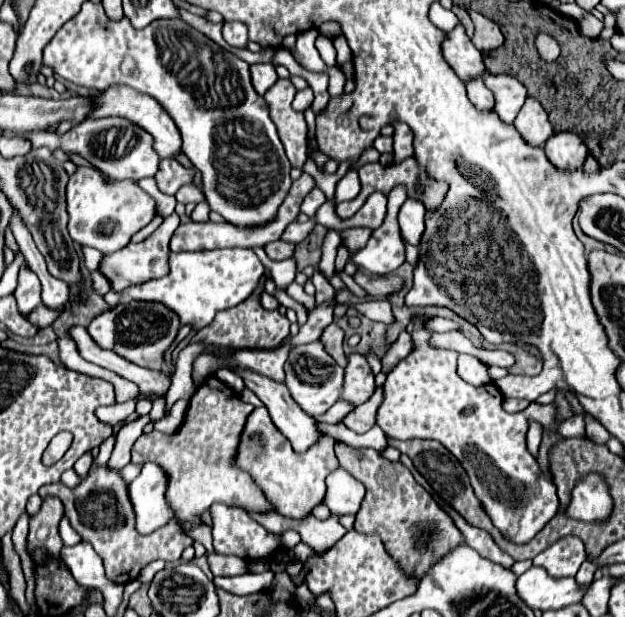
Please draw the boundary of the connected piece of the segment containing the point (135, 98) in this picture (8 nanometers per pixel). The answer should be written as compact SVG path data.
M112 86L110 90L104 90L98 96L90 96L92 98L92 110L88 114L88 118L104 118L104 116L120 116L126 118L134 124L138 124L140 128L148 130L148 134L154 138L154 150L158 152L160 158L170 158L172 154L180 152L180 144L182 138L178 134L178 128L174 124L174 120L168 116L168 112L148 94L138 94L138 90L130 88L130 86Z

